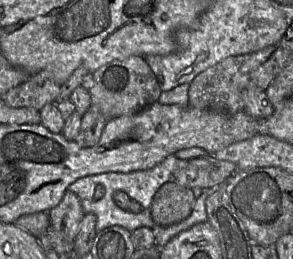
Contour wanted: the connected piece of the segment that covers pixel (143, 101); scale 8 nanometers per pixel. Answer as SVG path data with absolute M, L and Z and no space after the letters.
M130 56L101 66L93 72L93 85L89 90L91 106L97 108L107 121L141 112L158 102L161 92L157 77L141 56Z

